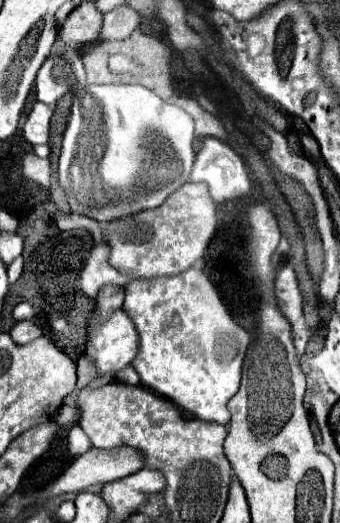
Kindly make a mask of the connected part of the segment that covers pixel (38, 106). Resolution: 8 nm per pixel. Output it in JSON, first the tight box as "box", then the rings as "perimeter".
{"box":[24,102,52,144],"perimeter":[[[36,102],[26,124],[24,124],[24,136],[30,144],[46,144],[48,142],[48,128],[52,118],[52,106]]]}

